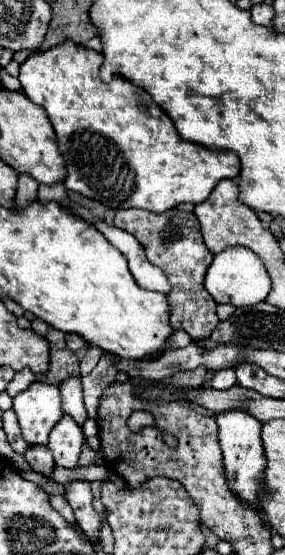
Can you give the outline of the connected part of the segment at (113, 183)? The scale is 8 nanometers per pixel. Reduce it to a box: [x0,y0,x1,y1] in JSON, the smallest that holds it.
[18,41,240,213]

